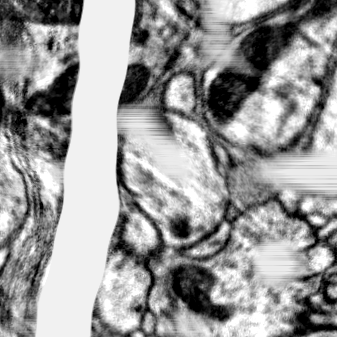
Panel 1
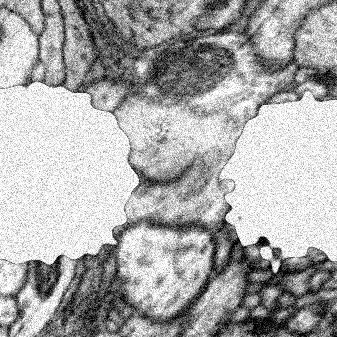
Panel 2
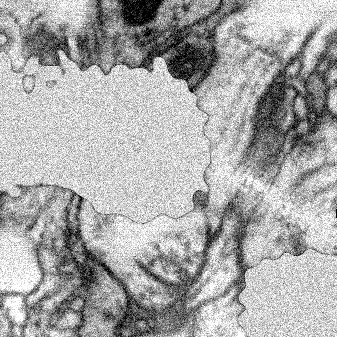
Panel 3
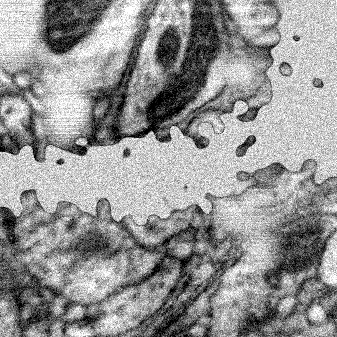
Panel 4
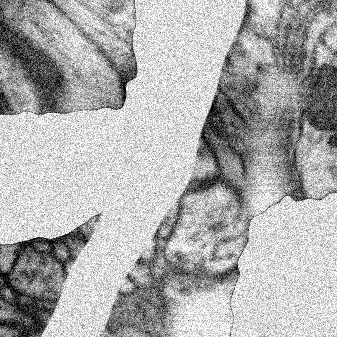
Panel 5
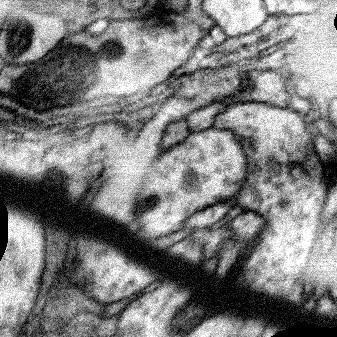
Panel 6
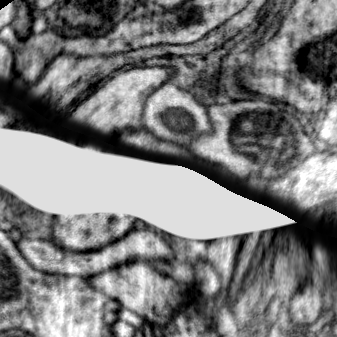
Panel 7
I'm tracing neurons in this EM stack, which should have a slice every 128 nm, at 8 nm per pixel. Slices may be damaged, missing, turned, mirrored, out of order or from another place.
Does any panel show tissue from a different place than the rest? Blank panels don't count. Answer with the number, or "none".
none

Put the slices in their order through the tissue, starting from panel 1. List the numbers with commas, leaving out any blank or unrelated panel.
1, 4, 6, 5, 3, 7, 2

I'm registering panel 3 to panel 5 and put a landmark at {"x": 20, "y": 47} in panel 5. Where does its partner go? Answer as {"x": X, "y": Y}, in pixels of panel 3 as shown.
{"x": 251, "y": 75}

